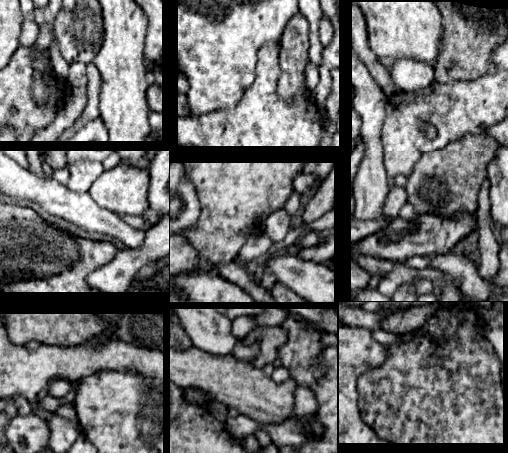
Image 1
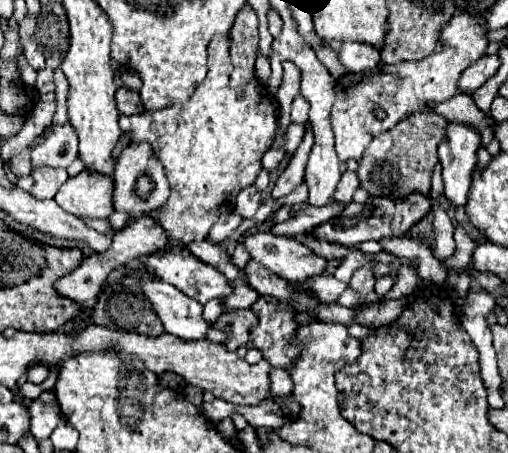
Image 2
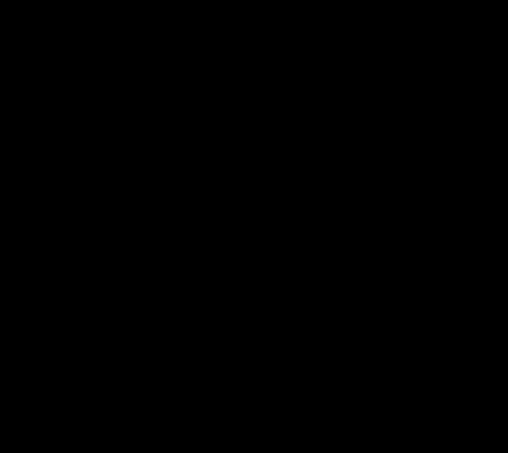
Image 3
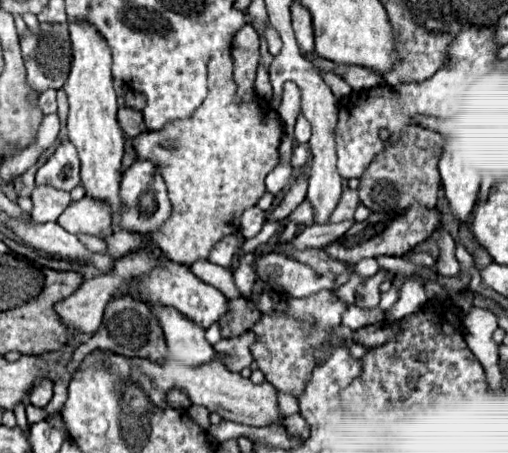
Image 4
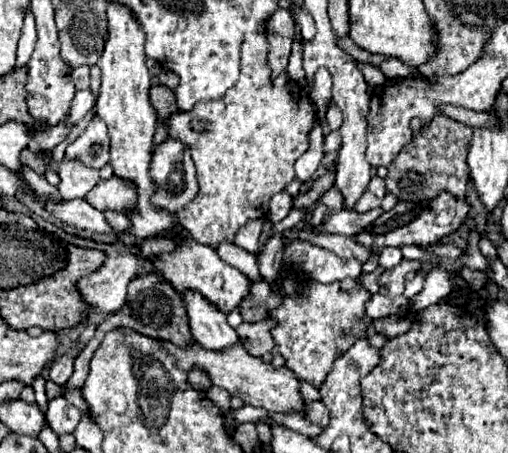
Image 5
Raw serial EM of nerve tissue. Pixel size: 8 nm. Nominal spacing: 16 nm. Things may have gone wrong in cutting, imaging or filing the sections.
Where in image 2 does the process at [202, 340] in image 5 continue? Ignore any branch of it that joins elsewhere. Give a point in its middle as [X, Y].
[181, 316]

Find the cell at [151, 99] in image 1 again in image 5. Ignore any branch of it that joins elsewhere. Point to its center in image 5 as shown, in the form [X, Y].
[164, 100]

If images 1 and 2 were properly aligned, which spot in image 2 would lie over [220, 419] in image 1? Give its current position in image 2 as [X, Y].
[196, 403]

